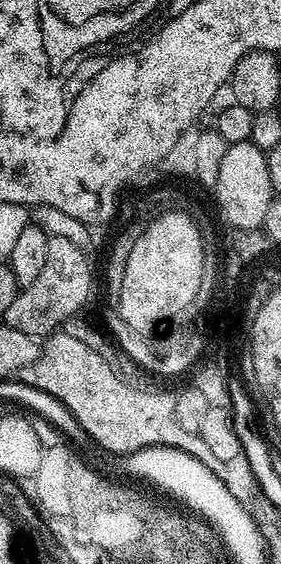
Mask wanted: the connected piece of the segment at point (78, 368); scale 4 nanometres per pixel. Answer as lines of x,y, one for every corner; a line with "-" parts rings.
58,330
45,337
37,358
25,364
16,376
21,383
36,390
44,390
44,394
52,394
52,398
59,400
72,413
75,425
81,431
83,428
106,452
127,454
139,452
141,448
179,448
204,462
204,466
208,466
208,470
212,470
212,474
216,474
216,478
220,478
225,484
232,485
238,476
232,465
224,462
224,458
212,454
212,449
204,443
204,438
200,438
197,432
180,427
180,422
176,422
174,396
171,393
137,388
137,383
123,379
115,367
96,354
95,350
89,349
79,339
72,338
64,331

